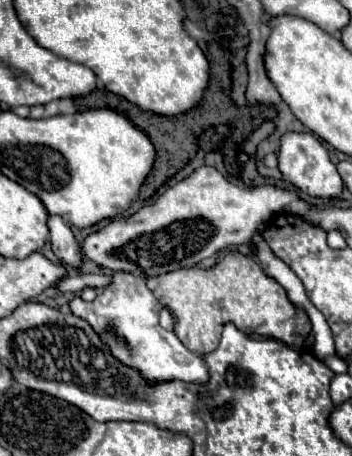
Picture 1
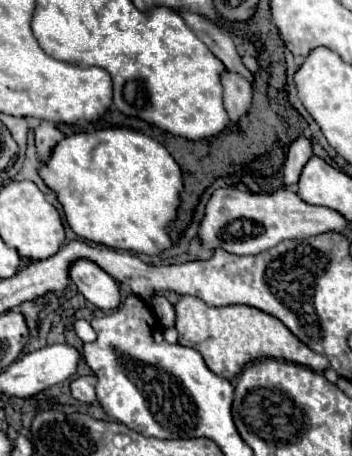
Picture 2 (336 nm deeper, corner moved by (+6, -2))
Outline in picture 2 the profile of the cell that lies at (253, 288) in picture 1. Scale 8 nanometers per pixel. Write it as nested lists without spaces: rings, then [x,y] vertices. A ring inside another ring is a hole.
[[[183,295],[179,297],[179,301],[173,305],[175,307],[175,329],[179,333],[179,343],[181,345],[187,345],[187,347],[193,347],[197,349],[203,359],[205,359],[205,365],[219,377],[225,377],[225,379],[233,379],[249,361],[253,359],[259,359],[259,357],[273,357],[273,359],[285,359],[285,361],[291,361],[291,363],[297,363],[297,365],[303,365],[303,367],[311,367],[313,371],[323,371],[329,367],[329,361],[315,353],[313,349],[309,349],[305,343],[301,343],[277,317],[261,311],[261,309],[255,309],[255,307],[249,307],[249,305],[227,305],[227,307],[209,307],[205,305],[201,299],[197,297],[191,297],[191,295]]]

